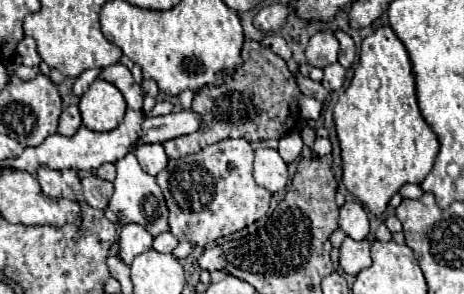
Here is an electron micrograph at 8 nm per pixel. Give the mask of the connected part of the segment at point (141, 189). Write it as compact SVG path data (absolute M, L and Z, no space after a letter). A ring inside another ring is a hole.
M129 151L115 165L117 165L117 179L113 183L115 185L115 193L109 199L109 209L117 215L119 223L121 225L137 223L137 225L145 227L147 231L151 231L153 237L157 237L163 231L169 231L169 211L167 211L167 205L165 205L165 199L163 199L163 191L157 185L155 177L147 175L141 169L141 165L139 165L139 161L137 161L133 151ZM149 203L151 203L151 213L149 213ZM149 215L151 215L151 223L149 223Z

